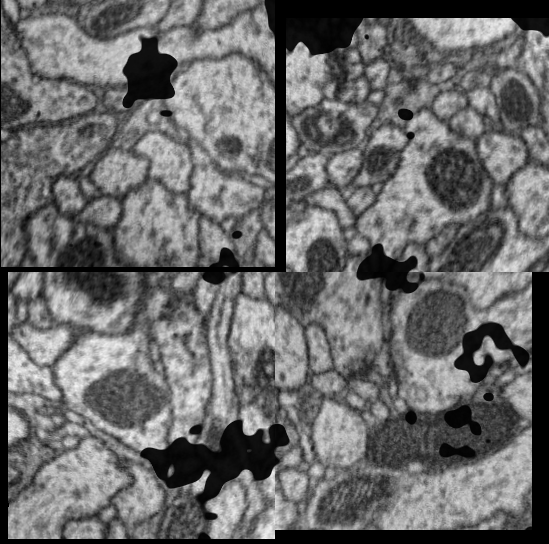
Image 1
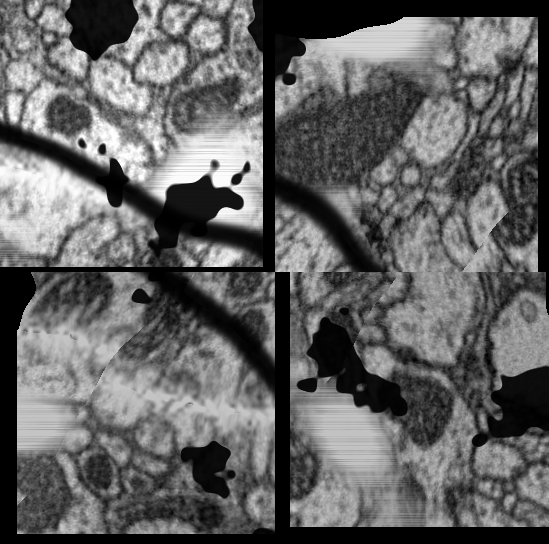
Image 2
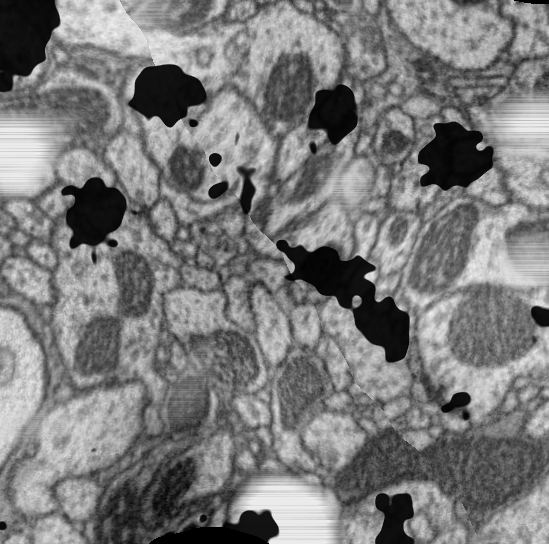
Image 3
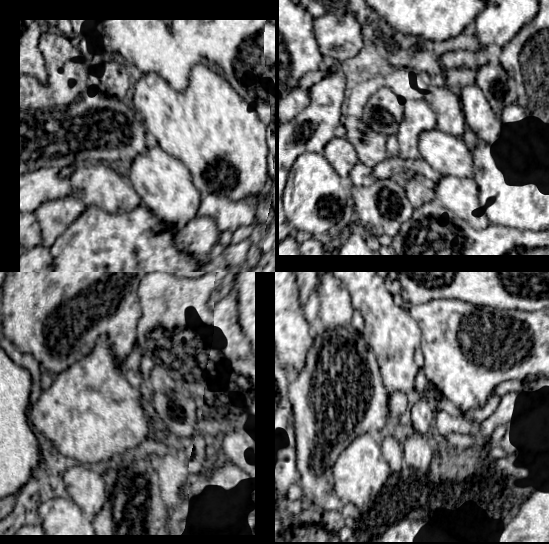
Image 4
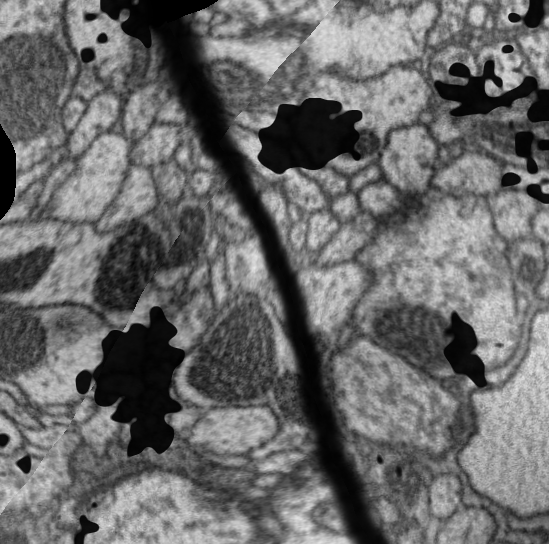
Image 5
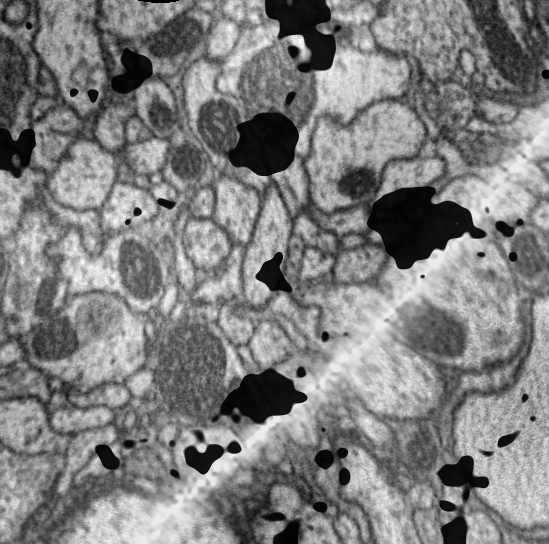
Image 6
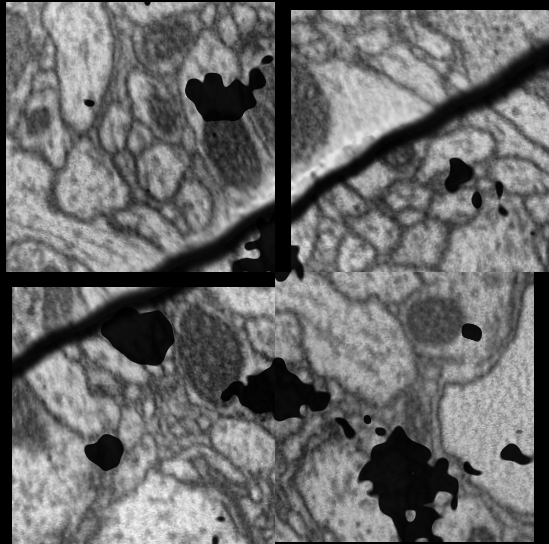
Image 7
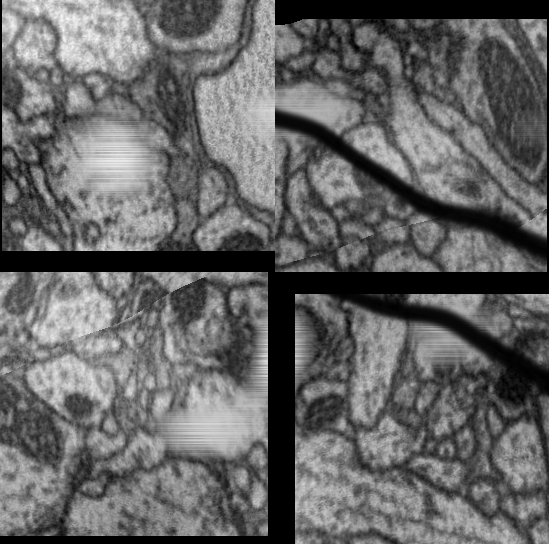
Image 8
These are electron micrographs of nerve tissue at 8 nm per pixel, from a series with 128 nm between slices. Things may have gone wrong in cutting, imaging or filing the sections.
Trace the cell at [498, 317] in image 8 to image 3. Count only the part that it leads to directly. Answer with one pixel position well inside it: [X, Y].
[365, 51]

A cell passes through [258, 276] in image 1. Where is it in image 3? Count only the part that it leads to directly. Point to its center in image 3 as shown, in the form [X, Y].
[205, 280]

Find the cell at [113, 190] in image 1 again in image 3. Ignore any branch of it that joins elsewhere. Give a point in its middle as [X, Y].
[75, 169]

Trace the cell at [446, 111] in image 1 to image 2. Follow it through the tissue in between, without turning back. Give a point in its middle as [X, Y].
[158, 466]

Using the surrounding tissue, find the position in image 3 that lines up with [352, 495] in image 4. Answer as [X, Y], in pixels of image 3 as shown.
[324, 455]

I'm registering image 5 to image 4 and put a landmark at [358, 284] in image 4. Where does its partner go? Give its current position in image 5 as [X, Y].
[234, 270]

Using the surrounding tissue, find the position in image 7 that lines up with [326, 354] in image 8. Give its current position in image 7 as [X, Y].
[34, 54]

